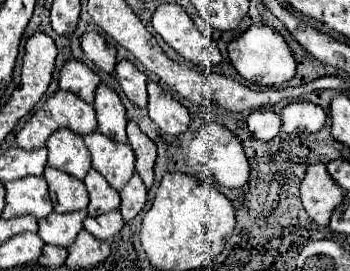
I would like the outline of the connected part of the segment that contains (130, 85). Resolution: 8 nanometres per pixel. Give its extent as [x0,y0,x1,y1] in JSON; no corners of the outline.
[116,61,148,107]

